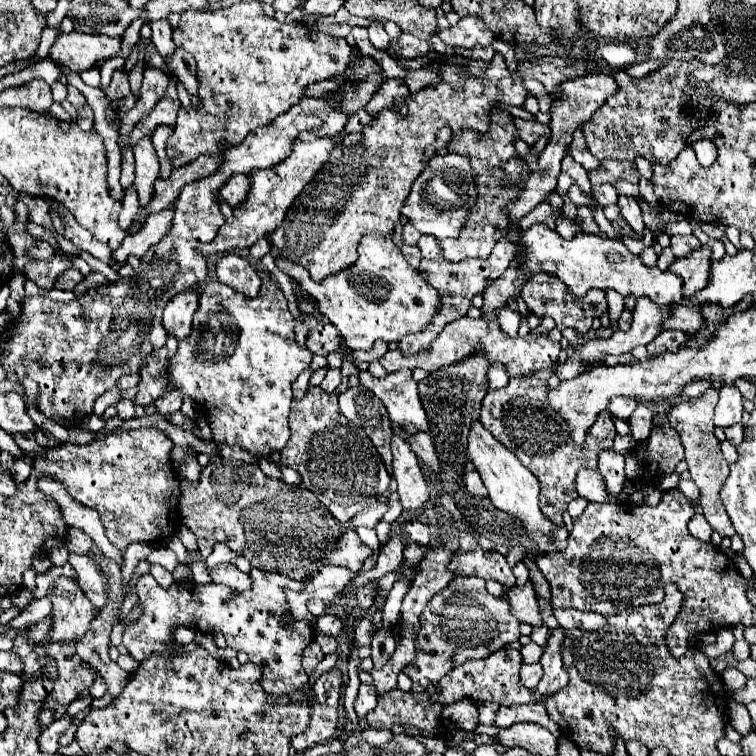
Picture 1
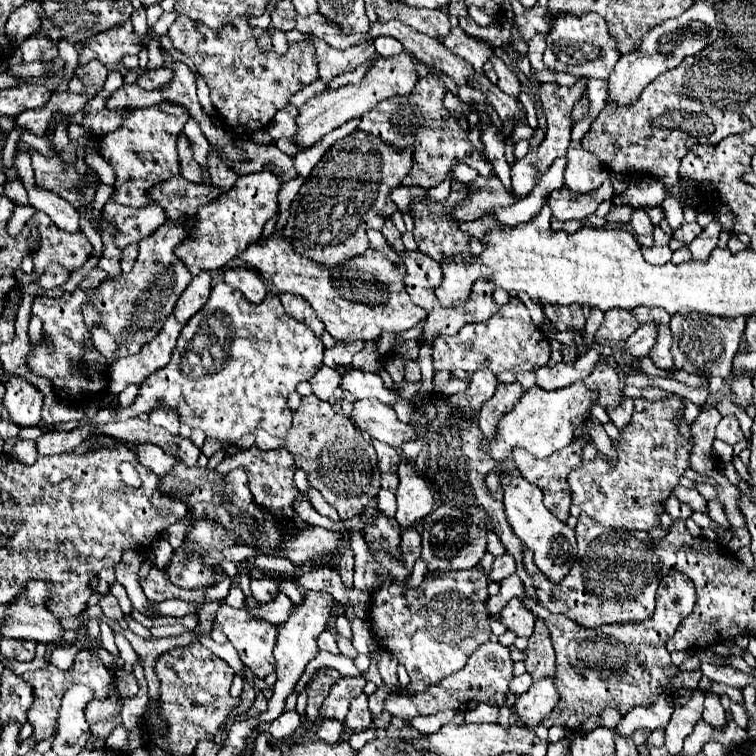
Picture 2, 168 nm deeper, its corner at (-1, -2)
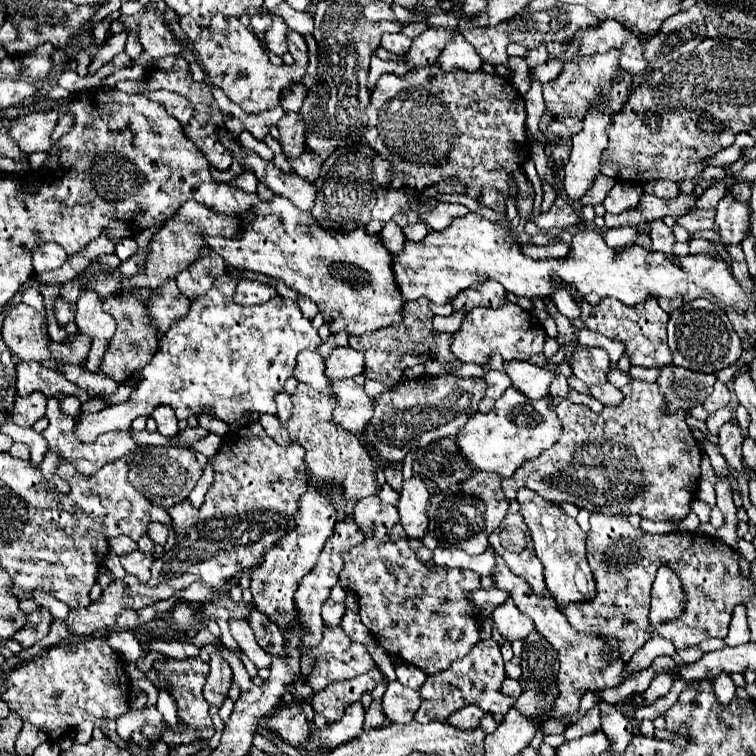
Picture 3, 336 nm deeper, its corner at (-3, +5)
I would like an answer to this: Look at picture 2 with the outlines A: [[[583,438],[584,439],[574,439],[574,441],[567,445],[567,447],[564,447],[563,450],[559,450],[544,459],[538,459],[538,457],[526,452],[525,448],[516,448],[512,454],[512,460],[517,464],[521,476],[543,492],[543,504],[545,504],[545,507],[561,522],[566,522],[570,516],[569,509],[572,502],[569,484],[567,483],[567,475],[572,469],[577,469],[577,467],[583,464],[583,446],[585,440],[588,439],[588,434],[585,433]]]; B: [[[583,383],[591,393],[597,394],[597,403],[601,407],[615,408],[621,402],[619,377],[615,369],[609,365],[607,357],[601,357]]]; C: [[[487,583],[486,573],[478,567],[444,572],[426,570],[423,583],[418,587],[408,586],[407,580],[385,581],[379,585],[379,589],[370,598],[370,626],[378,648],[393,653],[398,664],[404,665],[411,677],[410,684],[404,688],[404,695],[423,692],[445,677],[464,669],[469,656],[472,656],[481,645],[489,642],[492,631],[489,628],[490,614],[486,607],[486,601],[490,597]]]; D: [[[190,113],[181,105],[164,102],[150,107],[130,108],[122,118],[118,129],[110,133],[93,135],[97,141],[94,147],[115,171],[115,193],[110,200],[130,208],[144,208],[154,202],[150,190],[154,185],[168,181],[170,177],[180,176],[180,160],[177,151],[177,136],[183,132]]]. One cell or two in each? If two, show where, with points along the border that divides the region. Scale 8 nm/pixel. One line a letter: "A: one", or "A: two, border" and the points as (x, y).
A: one
B: one
C: one
D: one

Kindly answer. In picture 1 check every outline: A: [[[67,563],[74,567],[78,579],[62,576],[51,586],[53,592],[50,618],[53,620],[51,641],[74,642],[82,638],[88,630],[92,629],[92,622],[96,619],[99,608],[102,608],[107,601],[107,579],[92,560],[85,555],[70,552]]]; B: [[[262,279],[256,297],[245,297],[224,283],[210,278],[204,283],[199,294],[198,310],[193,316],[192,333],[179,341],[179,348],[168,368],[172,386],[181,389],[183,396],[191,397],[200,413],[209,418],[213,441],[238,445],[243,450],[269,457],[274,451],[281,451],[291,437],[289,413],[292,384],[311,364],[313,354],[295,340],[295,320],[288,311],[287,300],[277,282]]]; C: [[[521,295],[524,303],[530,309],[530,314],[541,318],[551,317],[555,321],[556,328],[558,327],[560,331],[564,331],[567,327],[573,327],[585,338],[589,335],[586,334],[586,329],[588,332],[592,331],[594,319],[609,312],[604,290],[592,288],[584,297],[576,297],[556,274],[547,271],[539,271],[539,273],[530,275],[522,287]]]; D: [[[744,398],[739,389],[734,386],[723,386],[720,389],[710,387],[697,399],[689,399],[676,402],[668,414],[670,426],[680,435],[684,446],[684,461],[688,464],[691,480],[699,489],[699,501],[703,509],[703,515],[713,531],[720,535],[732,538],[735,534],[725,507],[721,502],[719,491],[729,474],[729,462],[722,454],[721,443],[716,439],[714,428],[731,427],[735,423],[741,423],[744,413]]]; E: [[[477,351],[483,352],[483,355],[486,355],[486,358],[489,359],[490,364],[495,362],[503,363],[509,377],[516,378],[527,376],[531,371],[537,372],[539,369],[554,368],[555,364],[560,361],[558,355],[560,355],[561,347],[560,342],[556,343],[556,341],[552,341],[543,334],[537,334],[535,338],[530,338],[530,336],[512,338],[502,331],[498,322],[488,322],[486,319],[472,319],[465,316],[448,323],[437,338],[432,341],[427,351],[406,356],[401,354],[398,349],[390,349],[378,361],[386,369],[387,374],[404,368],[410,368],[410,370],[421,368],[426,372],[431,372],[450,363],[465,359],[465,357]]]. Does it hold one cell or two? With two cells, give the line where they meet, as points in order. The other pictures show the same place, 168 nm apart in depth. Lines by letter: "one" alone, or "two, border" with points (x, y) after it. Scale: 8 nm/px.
A: two, border (77, 580), (78, 586), (98, 608)
B: one
C: one
D: two, border (719, 389), (718, 400), (712, 415), (712, 421), (715, 426)
E: one

